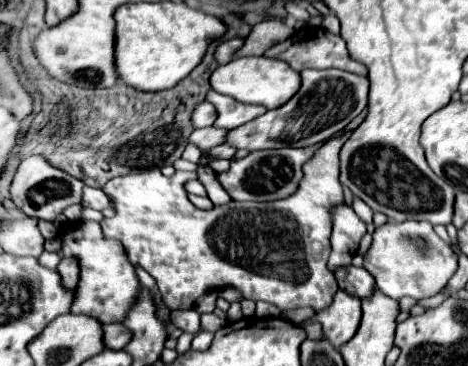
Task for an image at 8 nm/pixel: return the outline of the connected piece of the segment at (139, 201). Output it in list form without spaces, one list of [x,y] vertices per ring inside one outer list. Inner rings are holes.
[[[351,131],[327,139],[303,165],[303,179],[299,189],[279,201],[255,203],[255,201],[231,201],[209,211],[197,209],[189,201],[185,182],[198,178],[197,172],[177,171],[173,177],[165,177],[159,169],[151,169],[139,175],[125,175],[107,181],[103,187],[115,201],[117,215],[103,219],[99,225],[105,239],[117,239],[131,265],[143,267],[159,285],[163,301],[169,309],[191,309],[193,303],[205,293],[221,287],[235,287],[243,299],[273,303],[279,311],[311,307],[315,313],[327,309],[333,295],[339,291],[335,275],[327,269],[331,253],[331,223],[333,207],[343,203],[343,189],[339,183],[339,151],[351,137]]]

